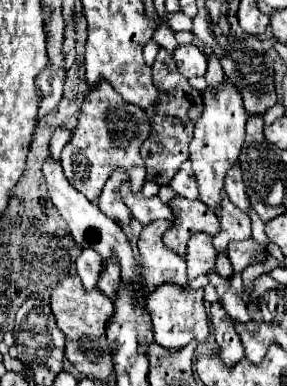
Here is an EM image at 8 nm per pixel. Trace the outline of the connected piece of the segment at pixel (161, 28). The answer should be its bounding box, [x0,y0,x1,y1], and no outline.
[153,20,177,52]

